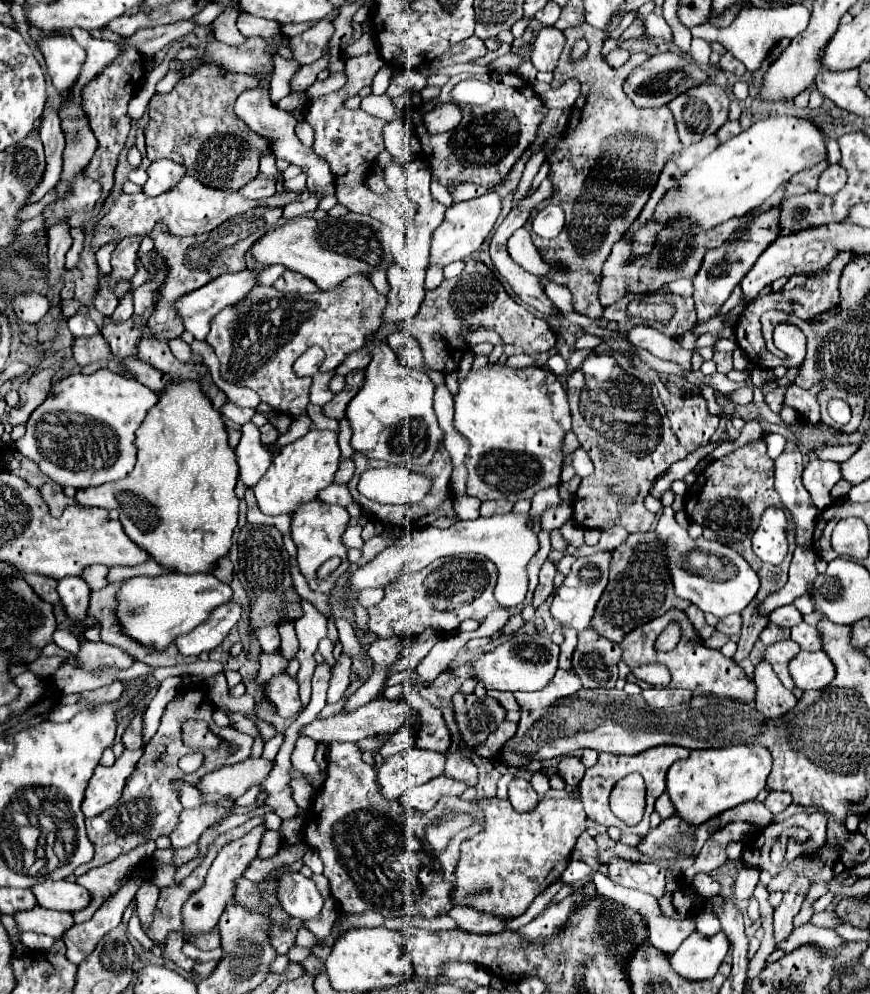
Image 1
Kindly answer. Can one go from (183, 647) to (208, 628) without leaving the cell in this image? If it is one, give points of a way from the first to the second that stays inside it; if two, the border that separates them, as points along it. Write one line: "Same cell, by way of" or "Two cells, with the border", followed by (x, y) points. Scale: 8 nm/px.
Same cell, by way of (198, 643)

